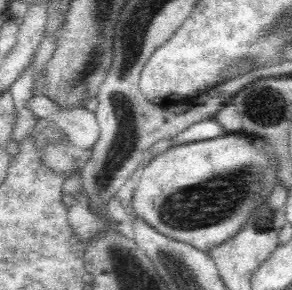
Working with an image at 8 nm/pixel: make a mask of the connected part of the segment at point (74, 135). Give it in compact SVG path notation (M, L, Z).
M36 96L26 106L38 118L46 119L62 131L73 150L91 149L100 137L100 127L94 112L85 107L60 107L47 96Z

